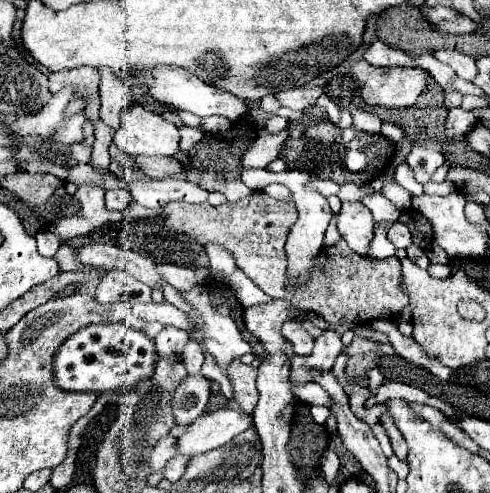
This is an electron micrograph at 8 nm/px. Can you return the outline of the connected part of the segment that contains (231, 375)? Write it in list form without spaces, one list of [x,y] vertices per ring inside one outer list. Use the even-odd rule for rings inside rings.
[[[234,358],[228,366],[228,380],[232,384],[232,394],[238,406],[252,414],[258,402],[258,390],[256,390],[256,368],[246,366],[240,362],[240,358]]]

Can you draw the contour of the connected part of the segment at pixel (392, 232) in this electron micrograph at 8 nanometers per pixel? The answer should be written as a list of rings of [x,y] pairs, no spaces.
[[[394,222],[392,228],[388,230],[388,240],[396,246],[396,248],[406,248],[412,244],[412,236],[408,232],[408,228],[402,222]]]

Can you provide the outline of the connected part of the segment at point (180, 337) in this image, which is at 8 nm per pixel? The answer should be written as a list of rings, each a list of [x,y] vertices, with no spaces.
[[[166,326],[156,338],[156,352],[162,358],[174,358],[174,360],[182,360],[182,352],[184,346],[188,342],[188,332],[176,326]]]

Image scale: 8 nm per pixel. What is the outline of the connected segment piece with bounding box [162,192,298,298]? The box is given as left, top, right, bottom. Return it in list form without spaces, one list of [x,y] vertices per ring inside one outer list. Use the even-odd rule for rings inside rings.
[[[252,192],[240,202],[226,202],[222,206],[210,204],[188,204],[188,202],[170,202],[164,206],[164,226],[176,234],[184,234],[198,244],[218,244],[228,250],[236,266],[258,284],[270,298],[286,298],[286,254],[284,242],[296,222],[294,202],[280,202],[270,198],[266,192]]]

